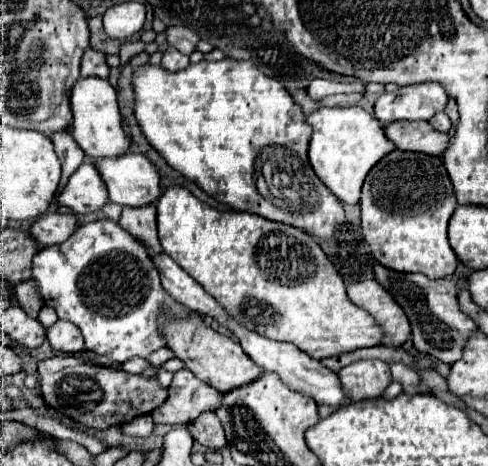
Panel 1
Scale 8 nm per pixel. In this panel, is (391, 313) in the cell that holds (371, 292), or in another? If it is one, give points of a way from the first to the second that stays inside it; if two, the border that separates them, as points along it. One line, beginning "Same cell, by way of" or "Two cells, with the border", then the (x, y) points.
Same cell, by way of (387, 303)

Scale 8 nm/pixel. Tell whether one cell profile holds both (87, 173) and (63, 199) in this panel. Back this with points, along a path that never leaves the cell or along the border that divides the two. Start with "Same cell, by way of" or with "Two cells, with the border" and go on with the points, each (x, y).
Same cell, by way of (74, 186)

